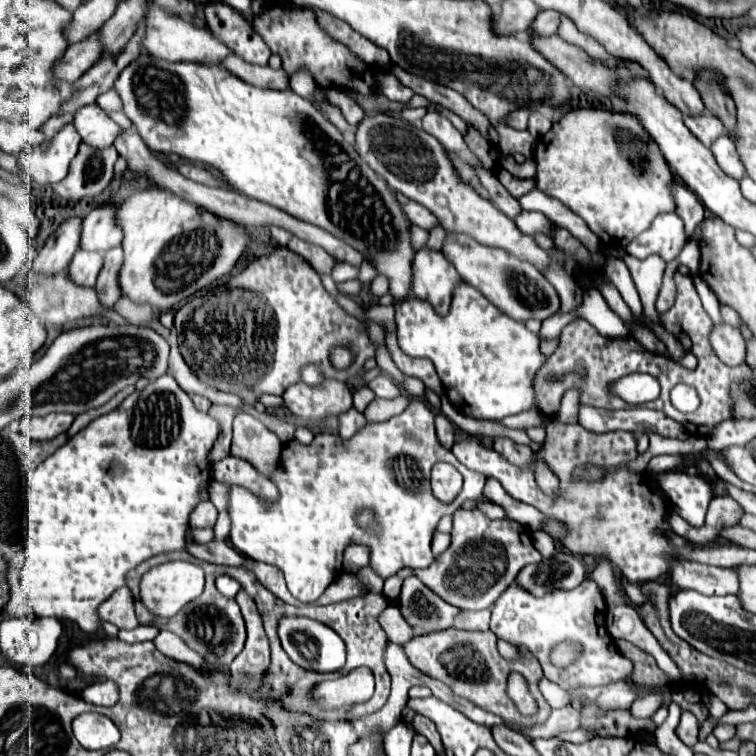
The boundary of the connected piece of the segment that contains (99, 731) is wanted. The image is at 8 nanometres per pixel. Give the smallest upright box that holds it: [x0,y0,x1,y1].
[72,712,120,749]

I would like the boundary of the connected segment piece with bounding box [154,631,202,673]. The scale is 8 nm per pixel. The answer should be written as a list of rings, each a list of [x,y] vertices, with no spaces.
[[[160,631],[158,637],[154,639],[154,645],[158,647],[158,651],[174,661],[182,661],[182,663],[190,663],[198,673],[202,671],[202,661],[200,655],[190,651],[190,647],[174,633],[170,631]]]

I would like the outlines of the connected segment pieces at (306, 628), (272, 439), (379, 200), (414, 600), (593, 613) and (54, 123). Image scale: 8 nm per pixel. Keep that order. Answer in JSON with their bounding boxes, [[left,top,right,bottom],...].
[[278,617,346,673],[232,413,282,475],[114,57,416,303],[398,577,460,635],[490,579,632,689],[40,114,72,139]]

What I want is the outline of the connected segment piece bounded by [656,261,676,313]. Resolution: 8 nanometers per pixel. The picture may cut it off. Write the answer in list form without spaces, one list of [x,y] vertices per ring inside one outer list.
[[[670,261],[668,267],[666,267],[666,273],[664,273],[662,289],[660,289],[658,299],[656,299],[658,313],[668,311],[674,305],[674,269],[676,269],[676,261]]]

